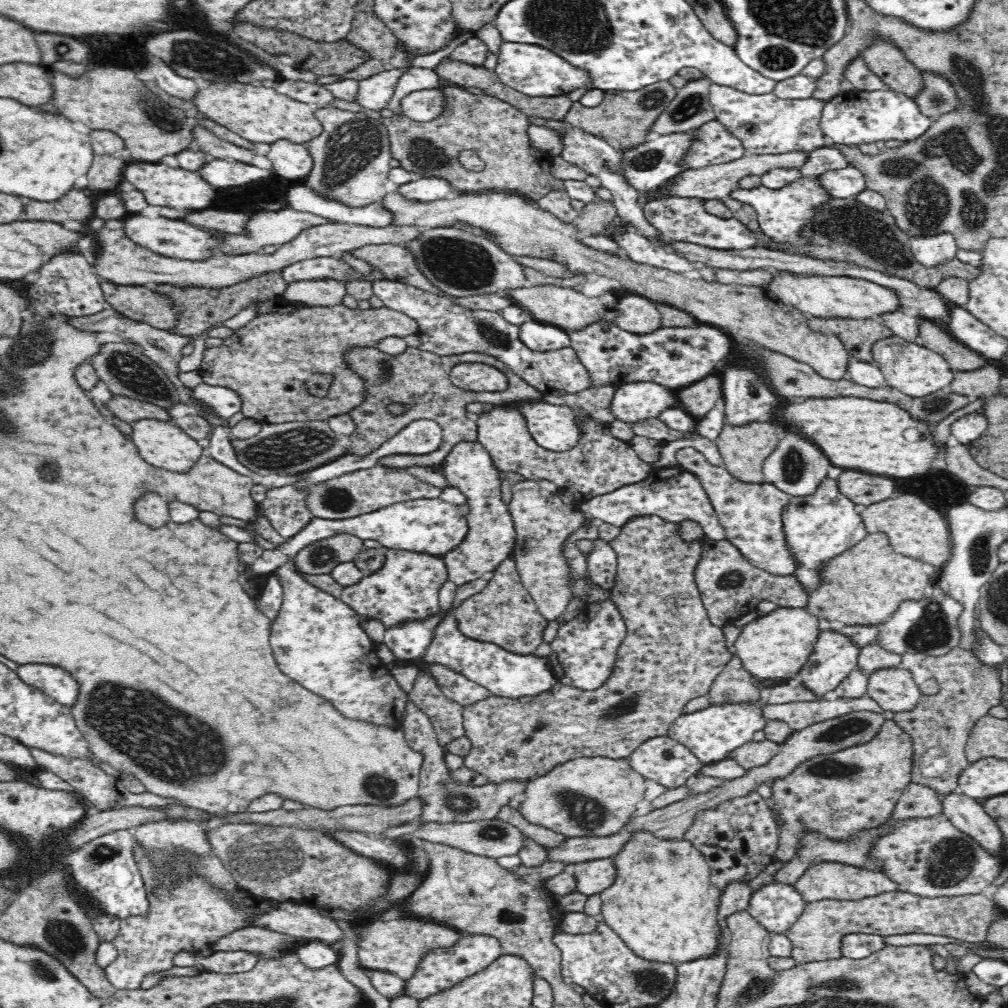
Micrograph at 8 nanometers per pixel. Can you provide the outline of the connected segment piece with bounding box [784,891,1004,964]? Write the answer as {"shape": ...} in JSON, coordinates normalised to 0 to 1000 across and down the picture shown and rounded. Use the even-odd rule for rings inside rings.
{"shape":[[[877,885],[859,889],[855,893],[827,893],[823,891],[803,895],[792,913],[779,924],[786,934],[785,949],[791,955],[830,951],[836,948],[834,931],[843,926],[871,929],[884,927],[929,927],[942,929],[954,935],[976,936],[979,921],[996,904],[987,899],[981,886],[954,887],[944,890],[912,890],[901,885]]]}

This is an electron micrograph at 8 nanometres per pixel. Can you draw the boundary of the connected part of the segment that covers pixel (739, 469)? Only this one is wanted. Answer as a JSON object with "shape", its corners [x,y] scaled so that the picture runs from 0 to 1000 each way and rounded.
{"shape":[[[745,419],[739,422],[724,422],[718,420],[709,439],[718,455],[718,461],[722,468],[736,478],[758,479],[759,472],[756,468],[757,458],[768,448],[769,442],[772,442],[772,421],[770,419]]]}

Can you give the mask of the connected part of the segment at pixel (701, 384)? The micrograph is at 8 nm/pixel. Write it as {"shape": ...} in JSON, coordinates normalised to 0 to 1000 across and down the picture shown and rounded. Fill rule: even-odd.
{"shape":[[[704,372],[670,390],[671,396],[677,399],[682,411],[688,417],[694,417],[708,405],[710,398],[717,393],[716,387],[716,377],[709,372]]]}

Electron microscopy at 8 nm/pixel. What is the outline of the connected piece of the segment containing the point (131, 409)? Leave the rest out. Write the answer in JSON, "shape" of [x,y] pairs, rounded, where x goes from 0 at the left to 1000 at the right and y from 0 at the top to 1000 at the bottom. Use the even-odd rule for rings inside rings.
{"shape":[[[111,392],[104,401],[113,414],[115,413],[115,415],[119,415],[123,419],[130,420],[144,415],[170,419],[166,405],[161,405],[147,399],[139,399],[126,393]]]}

